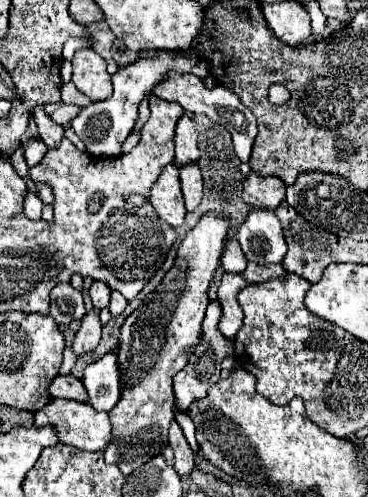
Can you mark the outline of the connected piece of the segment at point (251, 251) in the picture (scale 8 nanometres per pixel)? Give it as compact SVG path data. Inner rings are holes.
M252 209L238 229L238 241L248 261L280 263L286 255L282 225L274 209Z

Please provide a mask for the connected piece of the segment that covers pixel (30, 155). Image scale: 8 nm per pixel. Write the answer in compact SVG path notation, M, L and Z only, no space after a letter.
M28 139L28 141L24 141L24 143L28 143L26 149L24 149L24 159L26 159L28 167L38 165L38 163L42 161L44 153L46 153L46 145L44 145L42 141L34 141L34 139Z

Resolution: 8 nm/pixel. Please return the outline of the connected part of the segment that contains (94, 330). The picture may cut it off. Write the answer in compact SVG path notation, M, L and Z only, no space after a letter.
M94 307L92 311L88 311L82 317L82 327L76 333L76 339L74 339L74 345L72 345L76 355L82 355L82 353L96 349L96 345L100 341L100 331L102 331L102 323L100 323L98 315L100 315L100 311L98 311L98 307Z

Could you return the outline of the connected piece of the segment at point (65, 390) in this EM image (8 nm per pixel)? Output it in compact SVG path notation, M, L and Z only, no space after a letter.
M58 375L50 385L50 395L80 401L80 403L88 401L88 393L86 393L82 381L72 375Z

